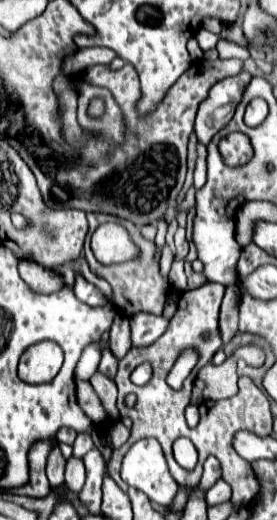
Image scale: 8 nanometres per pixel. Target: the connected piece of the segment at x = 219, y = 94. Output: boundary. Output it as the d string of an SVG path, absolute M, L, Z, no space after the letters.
M242 71L236 77L224 77L224 81L218 81L210 89L208 97L200 103L200 111L196 111L194 133L198 137L198 143L208 145L212 137L224 129L224 125L228 125L250 77L250 73Z

